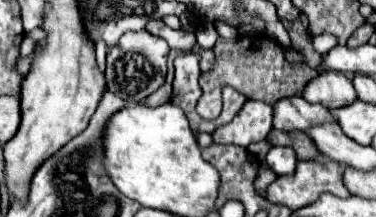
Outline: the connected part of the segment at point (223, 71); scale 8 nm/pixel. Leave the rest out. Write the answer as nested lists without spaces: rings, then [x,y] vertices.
[[[264,34],[240,36],[236,42],[218,38],[218,42],[214,46],[214,54],[216,54],[214,68],[208,74],[202,74],[202,78],[200,78],[200,86],[202,86],[204,94],[198,100],[196,112],[204,120],[218,118],[220,108],[222,108],[220,92],[222,92],[222,86],[226,86],[226,84],[234,86],[248,100],[260,100],[266,104],[276,104],[278,100],[288,98],[288,96],[302,96],[306,84],[314,76],[318,76],[318,70],[310,68],[308,64],[296,64],[294,66],[294,64],[286,62],[284,50],[286,48],[282,48],[272,38],[266,38]]]

